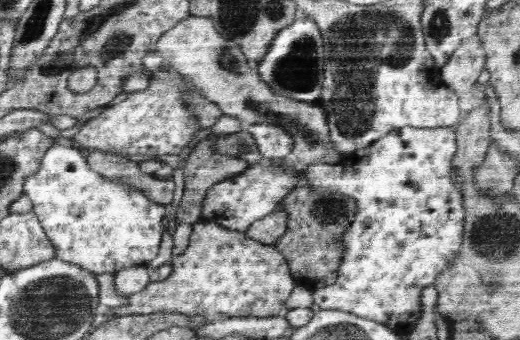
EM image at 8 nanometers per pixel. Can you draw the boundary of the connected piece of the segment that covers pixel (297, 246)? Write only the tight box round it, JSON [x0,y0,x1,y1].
[274,185,355,290]

